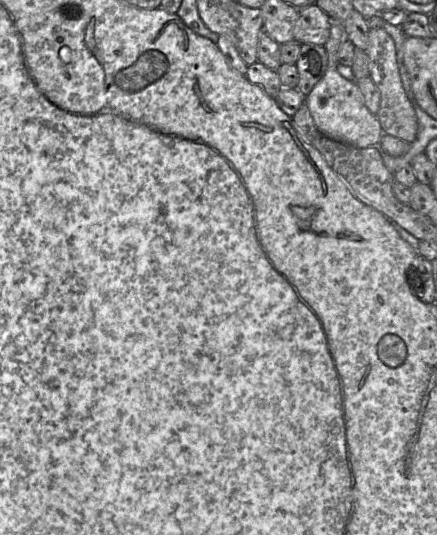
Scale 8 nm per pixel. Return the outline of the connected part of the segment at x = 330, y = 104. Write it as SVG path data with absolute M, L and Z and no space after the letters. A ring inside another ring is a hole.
M331 19L330 36L324 45L328 55L328 67L320 81L305 97L305 103L318 130L326 137L357 148L380 146L380 139L384 133L377 116L365 105L364 96L357 83L347 80L337 71L337 53L344 39L346 37L343 23Z

